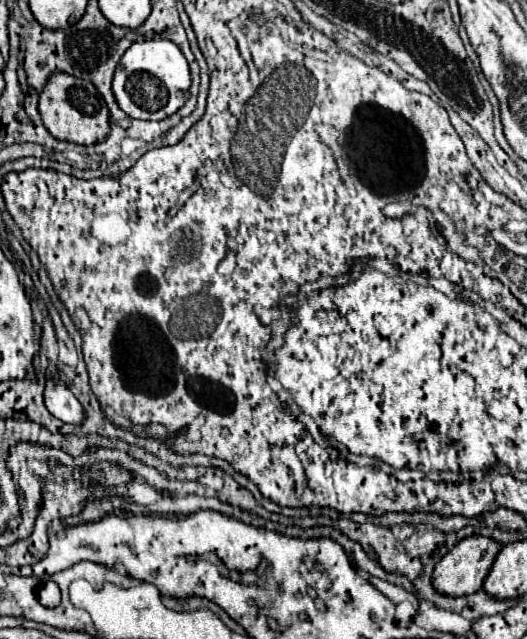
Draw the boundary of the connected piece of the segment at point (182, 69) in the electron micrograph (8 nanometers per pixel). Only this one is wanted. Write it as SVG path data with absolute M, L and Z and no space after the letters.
M141 40L133 42L123 54L115 78L113 94L119 108L137 120L163 120L175 114L189 98L191 72L189 62L171 40Z

